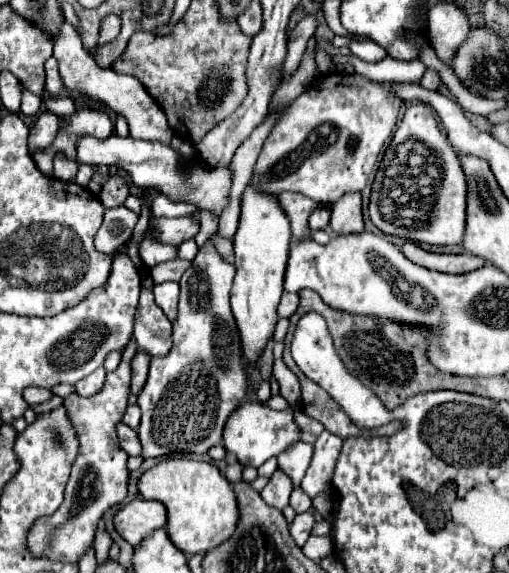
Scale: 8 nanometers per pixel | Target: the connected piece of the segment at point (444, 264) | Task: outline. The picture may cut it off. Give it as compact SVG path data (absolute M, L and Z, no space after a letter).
M405 241L401 245L401 253L407 259L411 259L413 263L417 263L417 265L421 265L425 269L441 271L441 273L453 273L453 275L469 273L469 271L475 271L475 269L485 265L483 259L475 259L475 255L467 255L467 253L461 253L461 255L427 253L421 247L417 247L413 241Z

